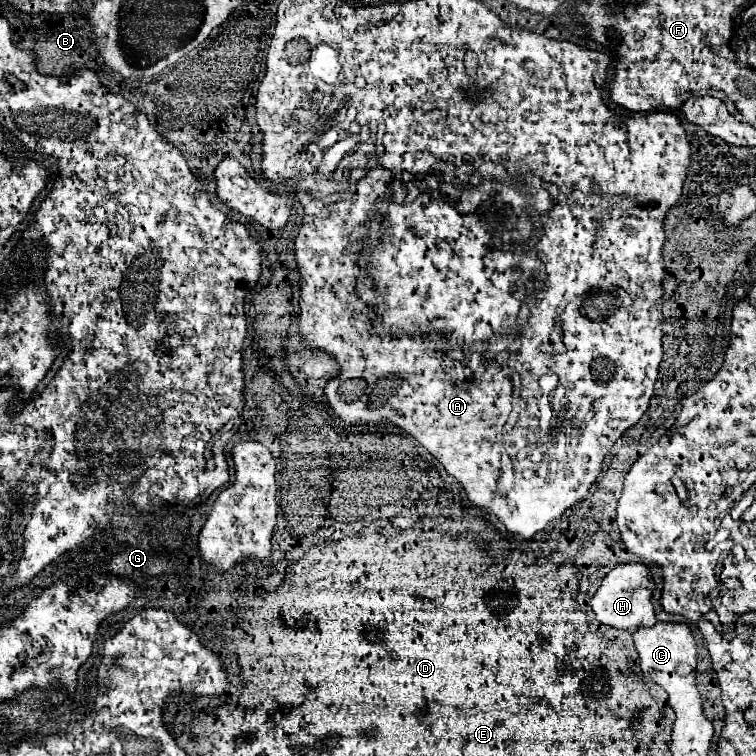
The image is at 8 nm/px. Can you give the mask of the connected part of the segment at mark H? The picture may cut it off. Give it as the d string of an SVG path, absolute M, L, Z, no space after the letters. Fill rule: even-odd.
M620 563L604 577L600 589L590 601L590 607L602 625L610 625L616 629L652 627L656 623L654 607L650 603L652 591L654 591L654 583L644 563Z

